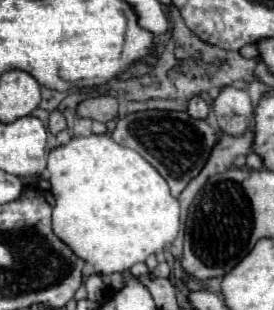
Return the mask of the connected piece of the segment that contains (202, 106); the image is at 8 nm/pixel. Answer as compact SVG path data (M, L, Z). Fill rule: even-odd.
M190 97L188 113L190 113L194 119L206 119L206 117L210 115L210 105L208 105L202 97Z

